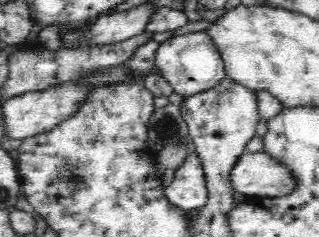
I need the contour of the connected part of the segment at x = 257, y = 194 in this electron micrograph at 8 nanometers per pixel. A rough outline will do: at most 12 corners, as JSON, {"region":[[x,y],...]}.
{"region":[[268,151],[245,152],[234,189],[251,199],[288,196],[300,184]]}

